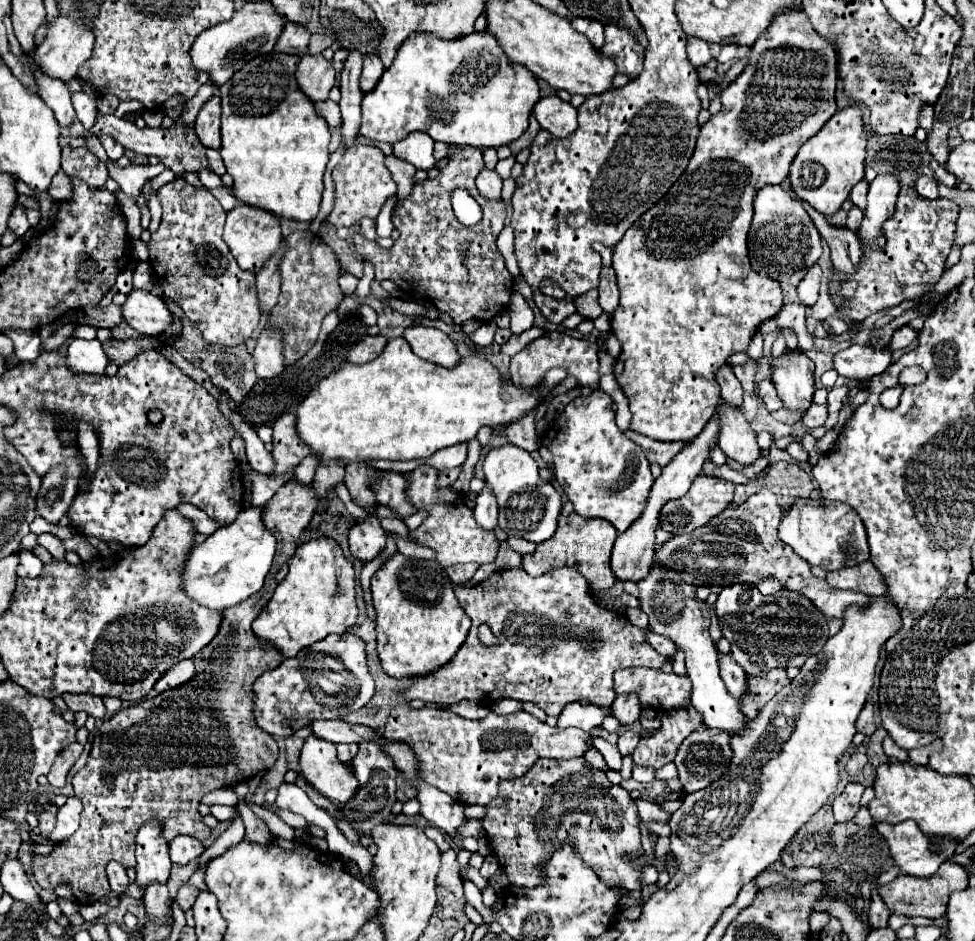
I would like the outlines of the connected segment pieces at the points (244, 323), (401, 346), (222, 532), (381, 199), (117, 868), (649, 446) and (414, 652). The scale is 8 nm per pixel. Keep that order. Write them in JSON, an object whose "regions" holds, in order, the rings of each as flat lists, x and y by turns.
{"regions":[[[174,180,170,184,164,184,158,190,158,198,162,202,162,222,160,228,152,234,148,250,154,276,164,296,174,300,184,310,184,314,198,326,204,340,208,340,210,344,236,346,246,342,262,316,256,292,256,274,242,270,230,254,230,248,222,240,222,228,226,220,224,208,210,194,210,190,198,190,186,180]],[[392,338,376,360,362,366,344,364,340,370,324,378,298,408,296,430,300,438,312,448,312,452,322,458,322,462,332,458,342,462,362,462,366,458,416,460,428,458,440,448,476,438,482,426,496,428,502,424,518,422,538,404,538,386,516,386,478,354,460,358,452,368,442,368,432,362,420,360,404,338]],[[256,508,242,510,230,526,218,528,212,536,206,538,204,544,198,544,190,552,182,574,186,594,206,608,224,612,226,608,240,604,262,588,264,578,272,566,274,552,276,538,262,524,260,512]],[[354,144,346,150,338,166,332,170,334,180,334,208,328,214,328,222,334,228,340,226,354,226,360,218,376,218,380,208,384,206,386,198,396,194,396,182,392,180,388,168,384,166,384,154,376,146]],[[110,862,106,866,106,872,108,872,108,880,110,880,110,888,112,892,116,892,118,896,122,896,130,884,128,876,126,876,126,870,122,864,116,864,116,862]],[[626,430,626,436,636,442,638,446,642,446,642,450,646,452,650,462,658,462,660,466,666,466,684,446,686,442,660,442,660,440,652,440,648,436,640,436,632,430]],[[396,552,370,580,376,608,378,658,392,678,426,676,446,666,464,644,470,620,454,596,452,582,440,566,412,566]]]}

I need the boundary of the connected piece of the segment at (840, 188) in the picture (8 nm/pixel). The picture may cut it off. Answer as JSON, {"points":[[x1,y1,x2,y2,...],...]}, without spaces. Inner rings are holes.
{"points":[[848,106,838,110,824,128,808,138,790,168,790,184,798,198,806,200,812,208,824,216,832,216,840,210,842,202,850,196,852,186,864,178,864,158,866,158,866,130,862,122,862,110,858,106]]}

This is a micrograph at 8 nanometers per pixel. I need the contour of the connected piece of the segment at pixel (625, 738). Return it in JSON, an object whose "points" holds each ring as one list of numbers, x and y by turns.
{"points":[[622,732,618,736,618,750,620,750,620,754,622,756,632,754,634,748,636,748,636,744,638,744,638,740,640,740,638,734,634,734,634,732]]}

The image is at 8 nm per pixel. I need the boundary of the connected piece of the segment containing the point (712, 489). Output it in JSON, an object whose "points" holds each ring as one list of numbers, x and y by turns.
{"points":[[698,476,692,482,692,488,682,496,680,500,672,500,662,508,662,528,672,534,686,534,696,528,706,526,714,516,718,516,722,510,728,508,728,504,734,500,734,484,722,478,714,476]]}

